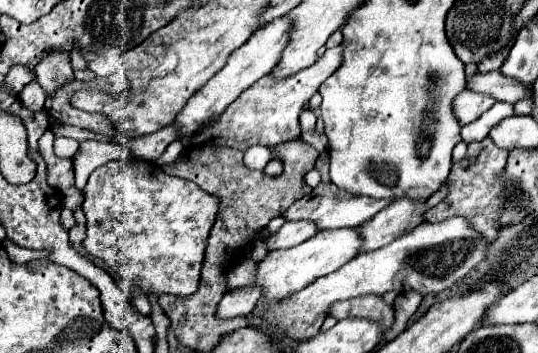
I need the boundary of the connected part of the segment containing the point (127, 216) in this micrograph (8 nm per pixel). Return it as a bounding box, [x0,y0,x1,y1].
[83,159,219,297]

